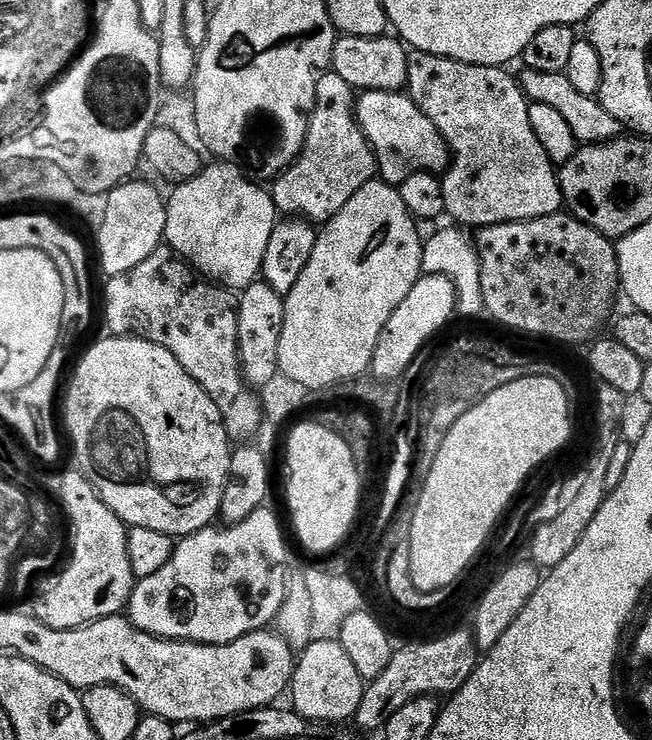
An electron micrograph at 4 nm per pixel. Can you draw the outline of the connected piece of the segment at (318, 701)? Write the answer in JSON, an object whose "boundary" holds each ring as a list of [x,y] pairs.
{"boundary":[[[339,639],[335,640],[312,640],[299,653],[296,668],[292,671],[292,682],[290,685],[290,707],[306,721],[320,724],[340,724],[343,720],[351,721],[356,715],[358,706],[362,706],[362,694],[366,687],[366,681],[358,674],[354,661],[342,650]]]}

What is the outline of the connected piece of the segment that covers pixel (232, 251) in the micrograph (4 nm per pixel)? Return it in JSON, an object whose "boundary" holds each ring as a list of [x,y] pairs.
{"boundary":[[[212,162],[212,165],[201,167],[199,174],[190,178],[184,184],[177,184],[171,189],[172,197],[168,196],[166,203],[166,226],[164,240],[167,247],[175,252],[181,260],[187,262],[201,277],[207,278],[211,283],[219,284],[220,287],[229,290],[243,290],[257,283],[262,276],[262,258],[266,258],[266,246],[270,242],[270,234],[274,234],[274,226],[278,223],[276,204],[270,199],[270,192],[267,187],[261,186],[257,181],[249,178],[241,172],[234,164],[223,162]]]}

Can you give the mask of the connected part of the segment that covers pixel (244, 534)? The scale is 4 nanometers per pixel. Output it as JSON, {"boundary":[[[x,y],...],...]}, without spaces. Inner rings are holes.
{"boundary":[[[268,506],[257,509],[250,514],[245,521],[227,526],[209,526],[203,528],[201,532],[196,532],[192,536],[183,537],[177,543],[174,554],[162,570],[150,574],[150,578],[142,578],[136,581],[136,587],[132,590],[132,597],[128,600],[126,615],[138,630],[142,630],[151,636],[160,636],[163,640],[193,640],[195,644],[229,644],[238,638],[242,638],[251,632],[259,632],[267,629],[275,621],[279,611],[282,610],[283,600],[287,596],[290,569],[288,570],[288,544],[284,541],[284,532],[280,529],[280,520],[271,512]]]}

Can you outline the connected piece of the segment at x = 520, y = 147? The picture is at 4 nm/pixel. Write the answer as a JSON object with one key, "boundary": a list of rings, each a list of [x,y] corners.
{"boundary":[[[415,50],[408,53],[408,82],[406,85],[407,95],[412,97],[413,102],[438,126],[438,130],[444,135],[444,141],[448,144],[450,153],[450,163],[447,172],[443,173],[442,183],[444,185],[444,197],[446,198],[445,213],[453,216],[457,225],[465,229],[479,230],[486,226],[495,224],[509,224],[510,222],[522,222],[523,220],[533,220],[534,218],[546,218],[564,208],[564,195],[560,189],[560,177],[558,175],[557,165],[553,164],[550,154],[546,154],[542,142],[538,142],[538,134],[534,134],[534,126],[530,126],[530,103],[527,96],[520,89],[520,81],[515,75],[508,73],[507,67],[491,68],[490,66],[478,66],[477,64],[467,64],[458,62],[450,58],[442,58],[434,54],[417,52]]]}

